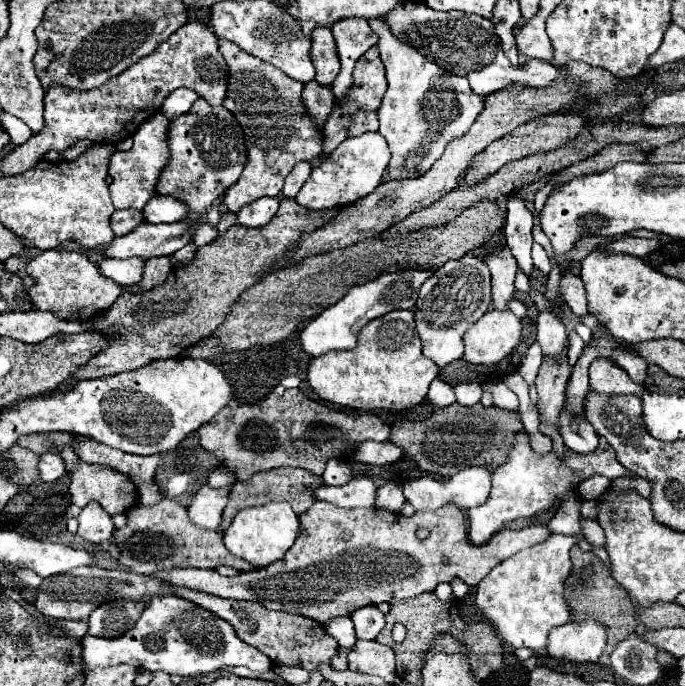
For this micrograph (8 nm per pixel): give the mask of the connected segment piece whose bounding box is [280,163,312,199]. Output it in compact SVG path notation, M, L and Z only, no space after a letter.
M298 163L286 177L280 195L294 199L296 193L300 191L300 187L302 187L302 185L306 183L306 179L310 177L310 169L312 169L310 163Z

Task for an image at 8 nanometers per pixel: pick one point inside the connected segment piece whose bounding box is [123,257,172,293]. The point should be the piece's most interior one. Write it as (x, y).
(157, 269)

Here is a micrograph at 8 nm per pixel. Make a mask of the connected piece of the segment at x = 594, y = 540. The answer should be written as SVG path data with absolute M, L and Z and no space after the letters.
M582 519L580 521L582 531L584 531L584 539L592 545L592 547L604 547L604 531L598 525L598 521L592 519Z

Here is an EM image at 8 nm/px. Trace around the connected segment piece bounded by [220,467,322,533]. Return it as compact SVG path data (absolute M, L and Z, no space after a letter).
M280 467L280 469L272 469L272 471L264 471L264 473L256 473L252 479L248 481L238 481L232 491L230 491L230 499L228 505L224 509L222 515L222 523L220 523L220 531L224 533L228 529L228 523L232 523L232 517L246 507L256 507L256 505L264 505L270 501L288 501L292 505L292 509L296 509L298 515L302 515L316 499L314 499L314 489L322 483L322 477L316 477L304 469L292 469L292 467Z

